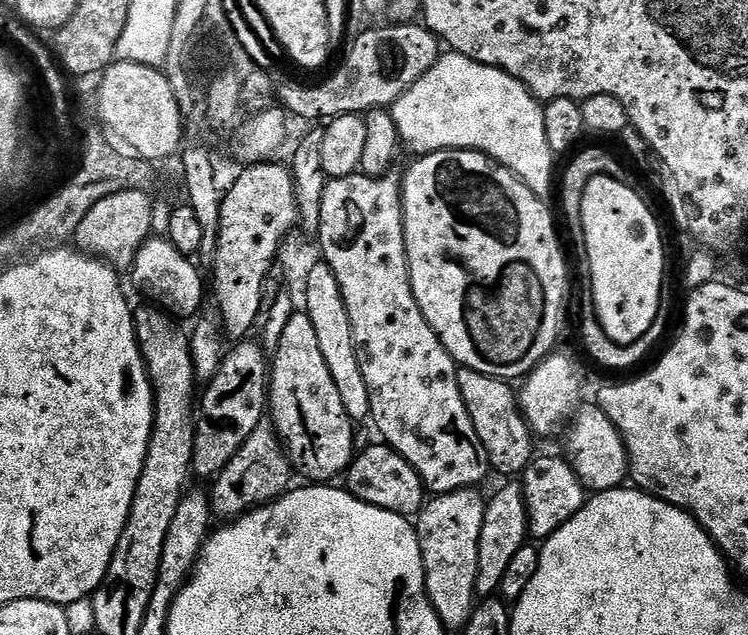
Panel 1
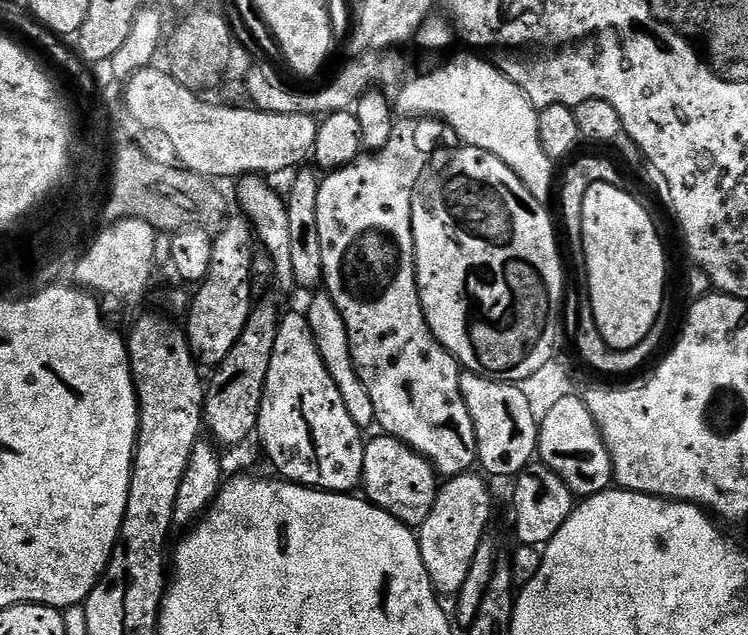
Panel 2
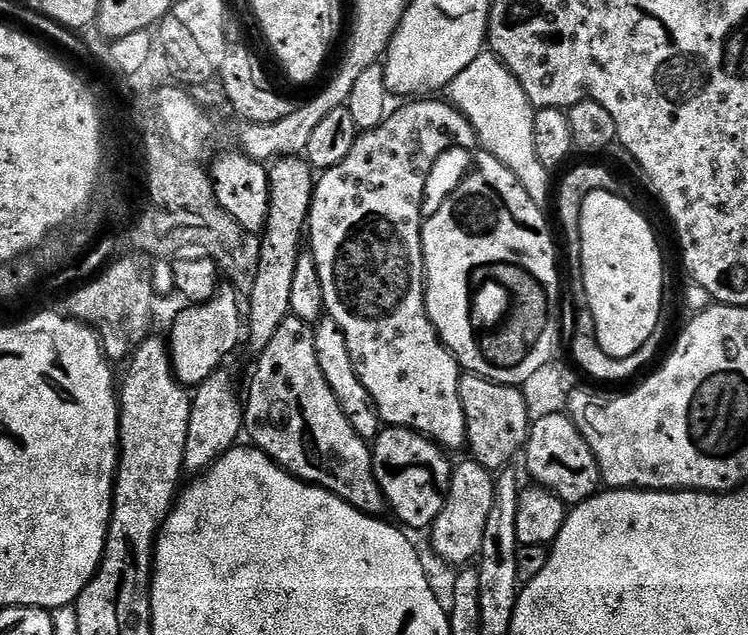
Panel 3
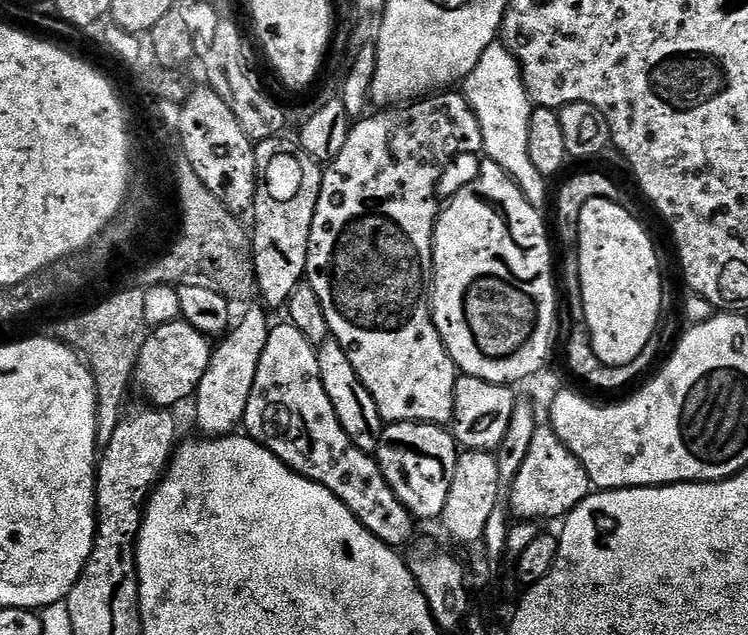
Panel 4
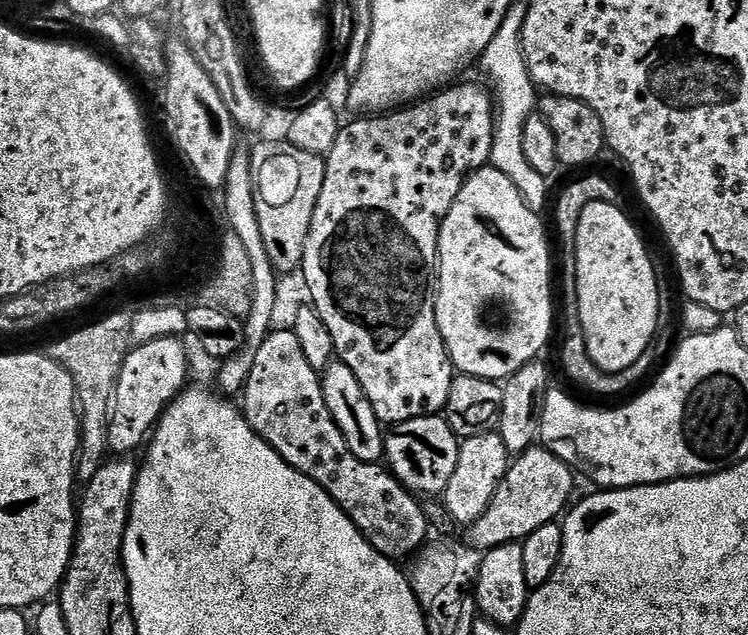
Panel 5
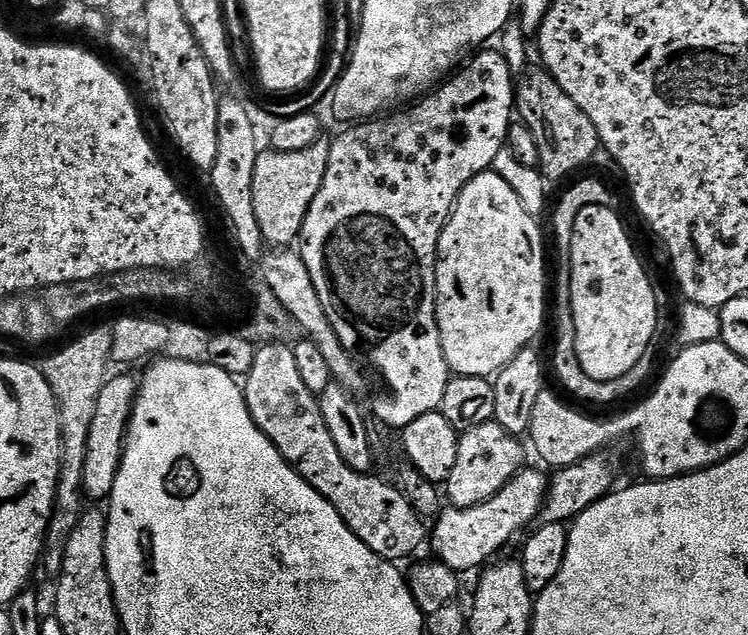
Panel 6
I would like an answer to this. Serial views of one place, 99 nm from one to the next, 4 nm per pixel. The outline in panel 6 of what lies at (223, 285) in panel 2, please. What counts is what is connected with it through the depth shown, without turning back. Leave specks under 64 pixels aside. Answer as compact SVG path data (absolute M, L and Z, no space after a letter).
M116 376L105 379L98 394L98 406L94 406L94 422L90 422L90 442L86 442L86 462L82 475L84 495L89 501L107 501L114 490L118 470L124 457L124 442L128 439L128 423L132 407L136 405L138 380L132 376Z

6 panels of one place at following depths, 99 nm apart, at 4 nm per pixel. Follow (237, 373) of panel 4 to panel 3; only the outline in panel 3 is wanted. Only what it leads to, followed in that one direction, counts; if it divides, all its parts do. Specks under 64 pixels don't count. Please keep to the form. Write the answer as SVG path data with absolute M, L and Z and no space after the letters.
M227 370L210 374L206 382L198 385L191 399L184 471L188 474L203 474L210 466L214 466L214 462L218 462L218 458L237 447L239 440L236 439L245 431L244 404L241 393L240 396L236 393L236 380Z

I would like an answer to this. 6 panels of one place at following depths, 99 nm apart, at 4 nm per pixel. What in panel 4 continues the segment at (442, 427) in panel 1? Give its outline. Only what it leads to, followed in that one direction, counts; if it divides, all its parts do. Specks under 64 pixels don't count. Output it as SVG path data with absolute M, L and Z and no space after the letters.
M445 90L409 103L407 106L392 106L377 112L380 112L377 116L365 115L349 127L348 137L342 150L338 150L323 169L322 190L318 194L318 206L314 210L314 226L310 230L306 283L312 287L314 294L318 294L318 302L322 302L331 339L337 340L342 350L346 350L346 358L350 358L350 366L354 366L354 374L358 374L366 390L370 390L382 419L386 422L417 420L423 424L448 426L452 423L454 386L458 369L438 334L436 324L432 321L430 303L432 236L436 233L436 217L442 211L441 201L436 201L436 191L439 190L440 179L444 176L444 164L450 163L455 156L468 156L471 152L479 153L483 149L482 130L478 126L478 118L474 110L468 104L468 99L456 90Z

